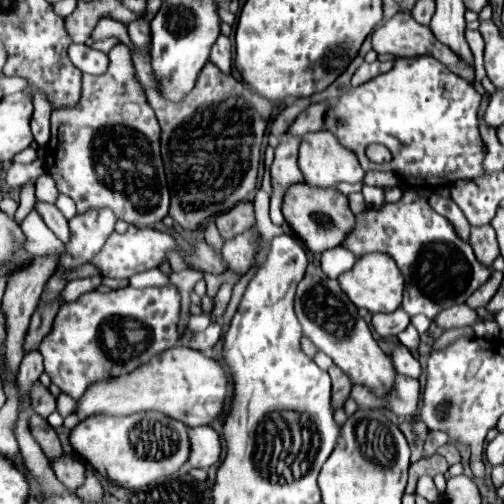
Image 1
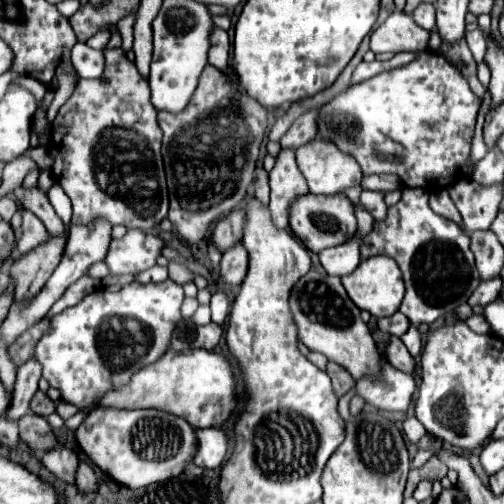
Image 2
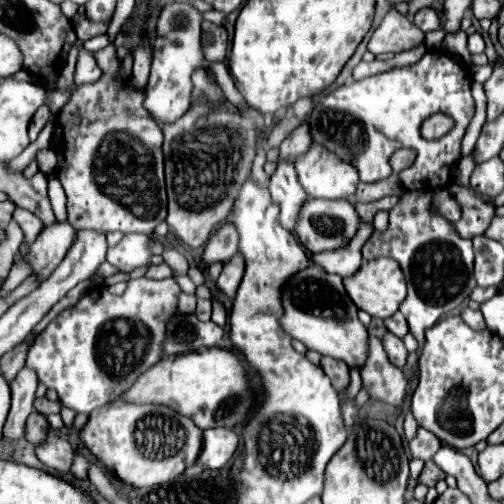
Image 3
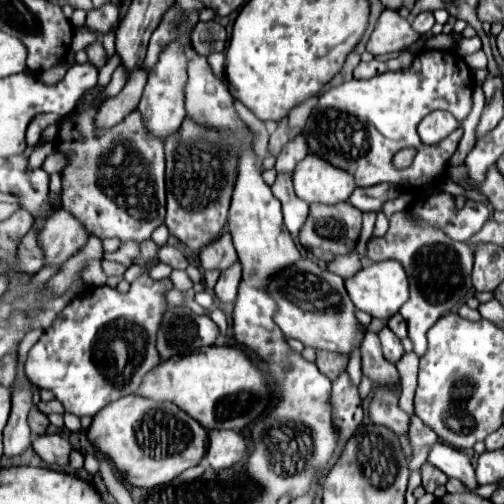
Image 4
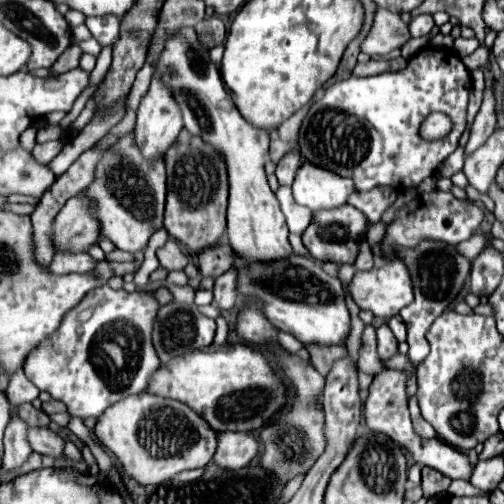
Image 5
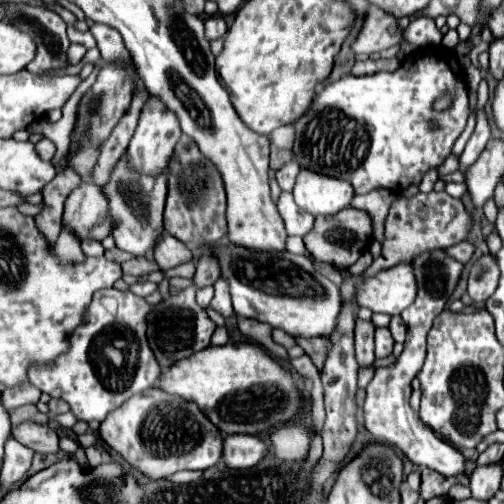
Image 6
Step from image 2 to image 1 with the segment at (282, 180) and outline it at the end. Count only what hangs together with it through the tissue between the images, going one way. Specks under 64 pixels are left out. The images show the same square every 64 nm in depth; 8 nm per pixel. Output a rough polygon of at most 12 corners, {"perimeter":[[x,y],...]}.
{"perimeter":[[282,134],[272,174],[270,218],[286,222],[286,190],[306,182],[296,164],[300,140]]}

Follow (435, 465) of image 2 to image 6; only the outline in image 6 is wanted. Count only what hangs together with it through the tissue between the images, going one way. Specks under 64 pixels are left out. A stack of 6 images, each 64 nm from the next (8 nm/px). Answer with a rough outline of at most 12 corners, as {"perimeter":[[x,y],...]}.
{"perimeter":[[422,468],[420,498],[446,496],[454,484],[468,486],[468,478],[442,476]]}

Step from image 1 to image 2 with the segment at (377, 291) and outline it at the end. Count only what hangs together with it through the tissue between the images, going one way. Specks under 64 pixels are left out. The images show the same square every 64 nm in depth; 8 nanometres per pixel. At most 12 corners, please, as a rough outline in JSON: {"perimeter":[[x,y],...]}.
{"perimeter":[[388,256],[362,260],[342,278],[360,310],[392,316],[404,280]]}

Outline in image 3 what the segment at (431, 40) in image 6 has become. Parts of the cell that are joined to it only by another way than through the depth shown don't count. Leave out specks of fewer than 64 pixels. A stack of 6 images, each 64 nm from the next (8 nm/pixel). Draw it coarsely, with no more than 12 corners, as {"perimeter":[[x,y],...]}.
{"perimeter":[[424,8],[414,16],[414,24],[422,32],[440,27],[434,8]]}

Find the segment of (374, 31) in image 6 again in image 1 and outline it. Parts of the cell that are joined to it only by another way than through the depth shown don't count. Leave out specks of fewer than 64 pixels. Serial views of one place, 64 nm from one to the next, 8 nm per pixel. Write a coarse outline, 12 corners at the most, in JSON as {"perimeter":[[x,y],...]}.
{"perimeter":[[398,12],[372,32],[378,54],[428,54],[476,84],[474,66]]}

